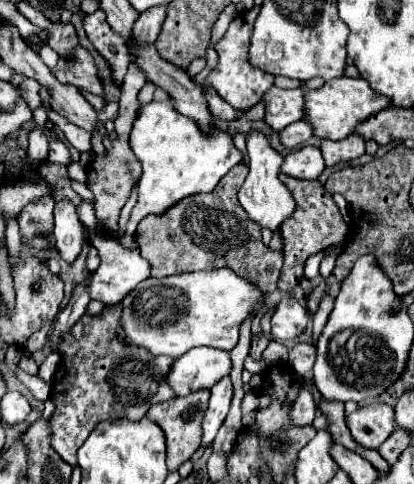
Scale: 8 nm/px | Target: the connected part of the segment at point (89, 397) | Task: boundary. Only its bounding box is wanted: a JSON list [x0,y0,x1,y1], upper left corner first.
[49,303,177,467]

